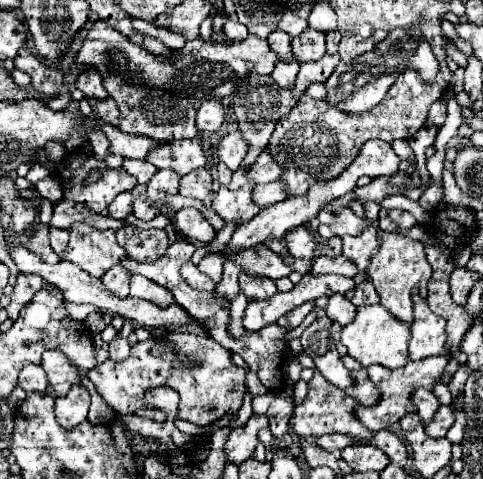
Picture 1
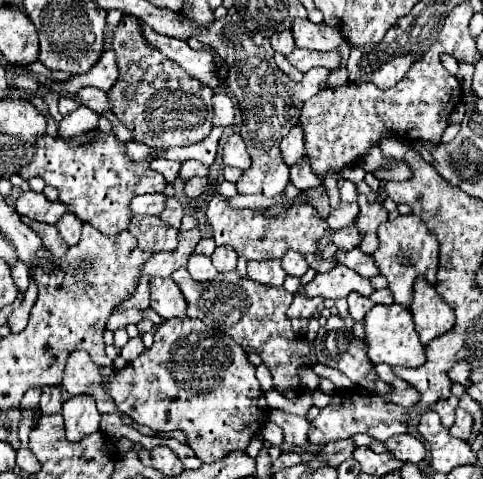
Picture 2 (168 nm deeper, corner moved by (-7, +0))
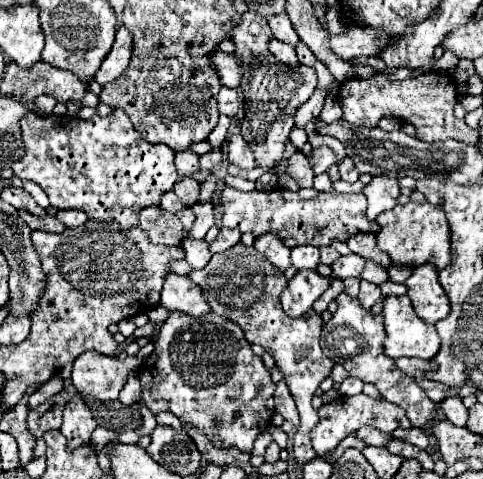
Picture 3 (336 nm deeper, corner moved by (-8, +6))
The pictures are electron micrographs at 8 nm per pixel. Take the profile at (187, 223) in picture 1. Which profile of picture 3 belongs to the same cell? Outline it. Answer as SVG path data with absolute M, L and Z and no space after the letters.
M232 186L222 190L222 226L238 228L240 232L280 232L280 238L288 248L312 244L330 246L334 240L346 242L358 232L378 232L376 220L366 218L366 196L364 194L320 194L312 200L302 200L296 192L286 188L274 188L270 192L240 192Z

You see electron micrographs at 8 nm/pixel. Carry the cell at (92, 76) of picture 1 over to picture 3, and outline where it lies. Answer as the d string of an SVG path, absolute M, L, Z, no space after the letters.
M120 26L116 32L116 42L114 42L108 58L102 62L100 70L96 72L98 84L106 86L124 74L124 70L128 68L130 58L132 58L132 42L134 42L132 32L126 26Z

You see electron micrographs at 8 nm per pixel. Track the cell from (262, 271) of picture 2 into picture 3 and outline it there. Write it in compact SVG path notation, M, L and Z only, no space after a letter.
M276 232L270 234L260 234L254 242L254 248L258 252L262 252L276 268L280 268L282 272L290 266L290 248L284 246L282 238L276 236Z

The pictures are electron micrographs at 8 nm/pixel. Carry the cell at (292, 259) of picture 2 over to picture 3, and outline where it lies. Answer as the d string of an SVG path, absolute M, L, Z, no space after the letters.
M298 246L298 248L292 248L292 266L298 268L298 270L316 270L316 266L320 264L320 248L316 246Z

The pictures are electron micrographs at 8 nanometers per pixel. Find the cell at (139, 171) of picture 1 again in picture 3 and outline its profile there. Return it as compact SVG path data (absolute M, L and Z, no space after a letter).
M178 152L176 154L176 170L180 176L192 176L198 170L200 156L194 152Z

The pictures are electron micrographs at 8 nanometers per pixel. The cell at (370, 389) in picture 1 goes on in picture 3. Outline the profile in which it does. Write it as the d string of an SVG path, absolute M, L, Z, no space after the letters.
M416 378L416 382L420 382L420 388L426 390L426 394L434 400L434 402L442 402L446 396L448 396L448 386L440 384L440 382L434 382L434 380L428 380L428 378Z

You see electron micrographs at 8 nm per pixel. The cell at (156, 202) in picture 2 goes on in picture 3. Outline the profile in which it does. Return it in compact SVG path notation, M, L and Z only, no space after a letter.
M168 192L168 194L162 196L162 208L164 210L170 210L170 212L178 212L178 210L182 210L186 206L178 200L178 196L174 192Z

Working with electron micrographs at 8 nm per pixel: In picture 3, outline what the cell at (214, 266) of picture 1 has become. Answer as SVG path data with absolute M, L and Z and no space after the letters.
M222 228L218 238L210 244L210 252L216 254L216 252L224 252L228 248L232 248L234 244L240 242L240 232L238 230L228 230L228 228Z

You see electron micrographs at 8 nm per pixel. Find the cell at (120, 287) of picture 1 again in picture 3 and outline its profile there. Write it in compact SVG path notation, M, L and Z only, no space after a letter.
M204 202L204 204L194 204L192 210L196 214L196 222L188 234L192 238L204 238L206 230L210 230L214 226L214 206L212 206L212 202Z

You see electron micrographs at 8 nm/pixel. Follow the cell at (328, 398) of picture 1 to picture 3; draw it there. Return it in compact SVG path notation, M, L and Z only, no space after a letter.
M358 394L358 396L352 396L352 398L340 396L340 398L336 398L336 400L332 400L332 402L328 402L320 408L320 422L316 424L316 428L310 434L312 446L314 446L314 450L320 458L328 458L334 452L334 448L348 434L354 434L358 428L362 428L366 424L370 424L370 426L374 426L382 432L388 432L388 434L394 432L396 428L410 428L410 420L408 420L406 412L396 404L390 404L386 400L374 400L366 394Z

